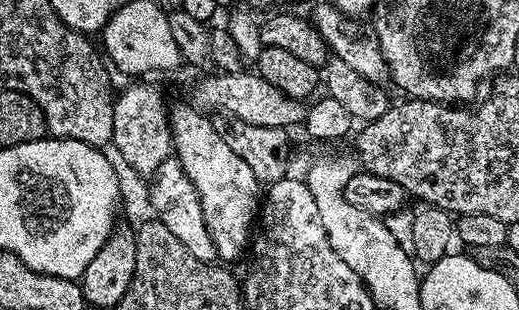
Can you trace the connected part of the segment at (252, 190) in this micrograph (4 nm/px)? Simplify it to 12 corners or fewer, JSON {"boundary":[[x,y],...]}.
{"boundary":[[186,103],[173,151],[199,193],[218,260],[246,254],[261,184]]}

